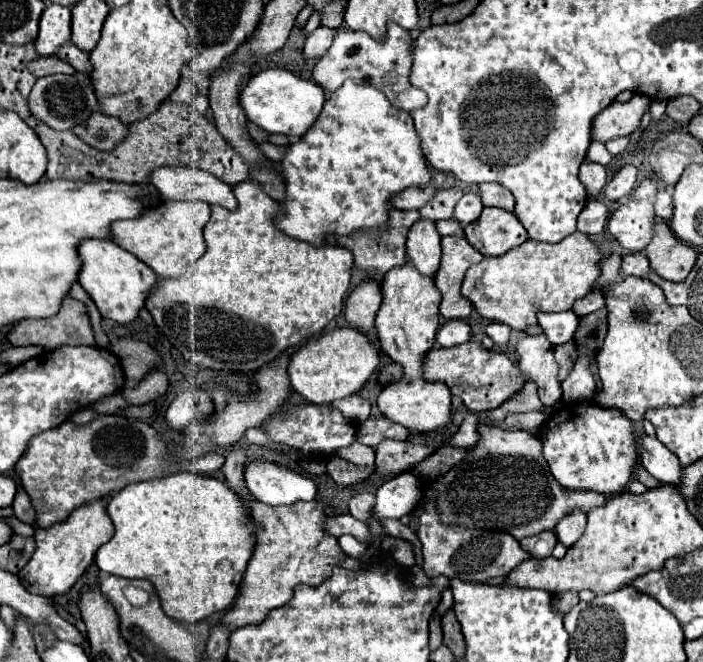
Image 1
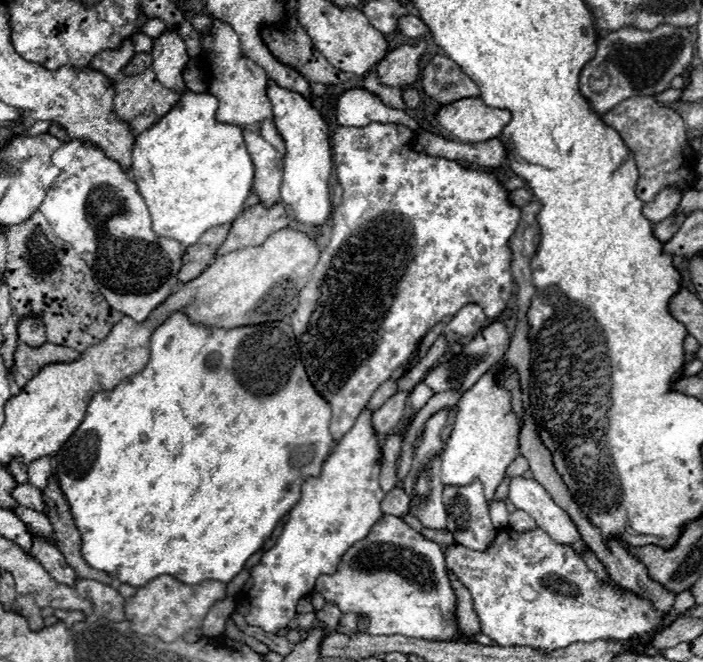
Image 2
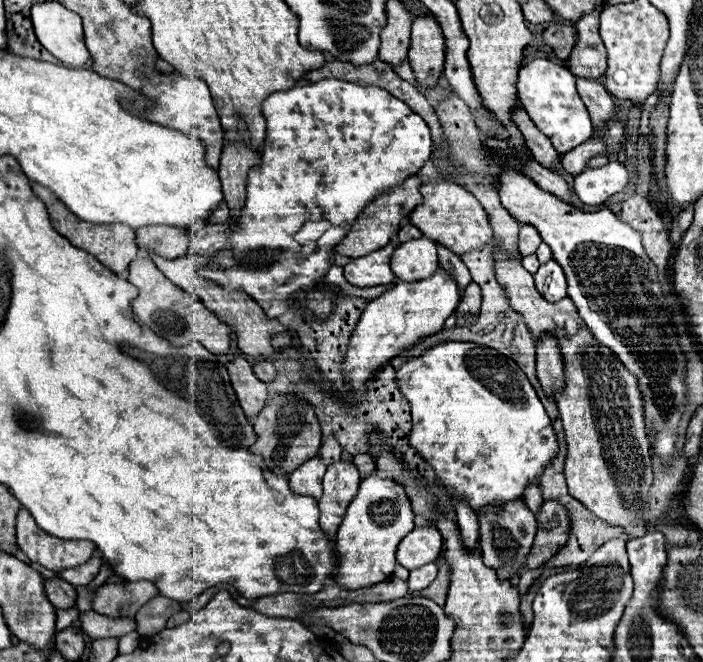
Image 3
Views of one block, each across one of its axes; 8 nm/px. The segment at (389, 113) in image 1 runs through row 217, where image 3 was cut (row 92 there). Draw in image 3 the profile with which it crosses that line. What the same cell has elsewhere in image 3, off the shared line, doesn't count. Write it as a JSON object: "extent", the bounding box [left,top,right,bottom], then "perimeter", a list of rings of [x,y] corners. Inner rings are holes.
{"extent":[200,78,432,318],"perimeter":[[[324,78],[324,80],[318,80],[314,84],[308,84],[308,86],[296,86],[296,88],[290,88],[286,92],[274,92],[270,94],[264,102],[262,102],[262,116],[266,120],[266,138],[264,138],[264,146],[262,146],[262,152],[260,152],[260,164],[254,166],[250,172],[248,172],[248,182],[246,182],[246,204],[244,208],[240,210],[240,216],[238,216],[238,224],[236,228],[230,230],[228,234],[228,242],[222,250],[214,252],[212,258],[210,258],[210,266],[204,266],[200,268],[200,276],[206,278],[206,280],[212,280],[216,282],[218,286],[222,286],[224,290],[228,292],[244,292],[248,294],[264,312],[268,318],[280,318],[284,312],[292,310],[296,306],[296,294],[300,290],[308,292],[308,290],[314,290],[316,284],[320,284],[324,280],[324,276],[328,274],[330,266],[332,266],[332,252],[334,248],[338,246],[338,242],[342,242],[342,238],[346,238],[346,234],[350,232],[354,220],[364,212],[364,208],[380,194],[384,192],[390,192],[392,188],[396,186],[402,186],[402,182],[414,174],[418,174],[418,170],[424,166],[426,160],[430,160],[430,154],[432,154],[432,140],[430,140],[430,130],[426,126],[426,122],[410,110],[408,104],[404,104],[402,100],[394,98],[392,94],[388,94],[386,90],[382,88],[376,88],[376,86],[358,86],[358,84],[350,84],[350,82],[344,82],[344,80],[336,80],[336,78]],[[310,220],[328,220],[332,226],[330,230],[326,230],[318,240],[316,240],[316,248],[310,252],[308,248],[300,246],[296,240],[294,240],[294,234]]]}

